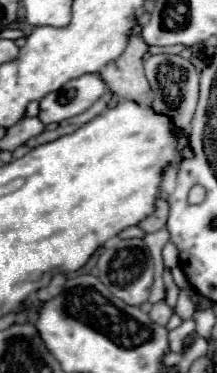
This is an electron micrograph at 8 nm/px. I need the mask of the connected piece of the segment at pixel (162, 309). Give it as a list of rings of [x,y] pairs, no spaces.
[[[157,302],[157,304],[153,304],[153,308],[151,308],[151,312],[149,312],[149,318],[155,322],[155,324],[159,324],[159,326],[165,326],[167,322],[169,322],[169,318],[171,318],[171,308],[165,304],[165,302]]]

